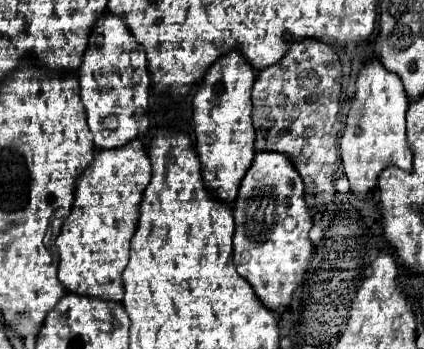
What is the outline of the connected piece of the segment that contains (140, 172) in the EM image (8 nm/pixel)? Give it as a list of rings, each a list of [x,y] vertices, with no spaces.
[[[139,139],[123,147],[93,153],[91,163],[79,175],[75,201],[55,241],[59,251],[59,281],[67,291],[107,301],[123,301],[121,273],[129,261],[129,241],[135,233],[139,203],[151,181],[151,163]]]

